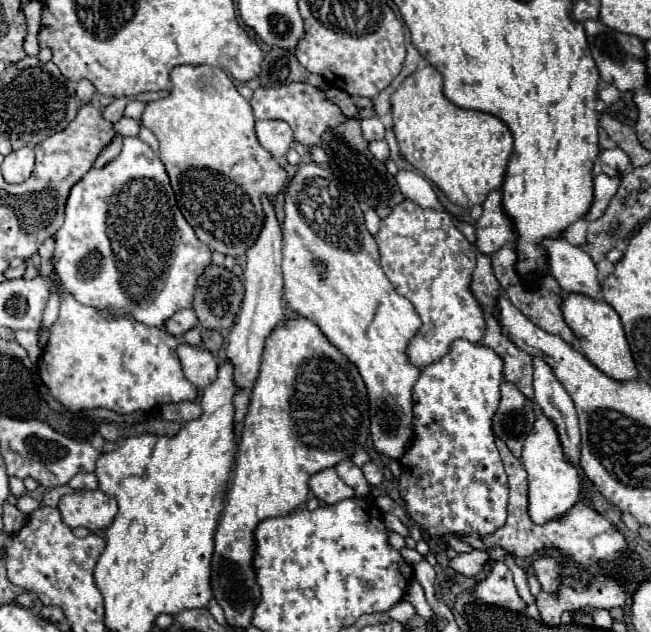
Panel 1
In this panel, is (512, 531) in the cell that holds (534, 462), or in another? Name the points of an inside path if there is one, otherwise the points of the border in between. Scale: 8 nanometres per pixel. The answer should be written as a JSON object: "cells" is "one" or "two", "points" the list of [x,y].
{"cells":"two","points":[[520,459],[524,469],[527,471],[527,510],[531,522],[538,525],[547,524],[547,522],[551,522],[551,520],[566,514],[578,501]]}

